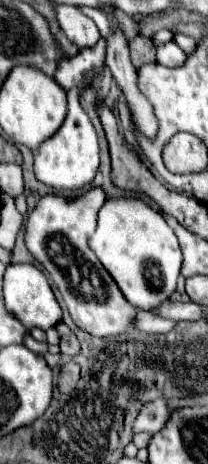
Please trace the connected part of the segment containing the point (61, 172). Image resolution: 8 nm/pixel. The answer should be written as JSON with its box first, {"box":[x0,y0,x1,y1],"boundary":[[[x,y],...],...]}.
{"box":[34,87,98,189],"boundary":[[[74,87],[68,91],[68,115],[64,125],[56,131],[56,135],[52,135],[48,141],[44,141],[36,155],[34,155],[34,175],[40,183],[52,187],[52,189],[82,189],[84,185],[92,183],[92,179],[98,173],[98,139],[96,139],[96,131],[88,119],[88,115],[82,111],[78,99],[80,93],[84,91],[84,87]]]}

